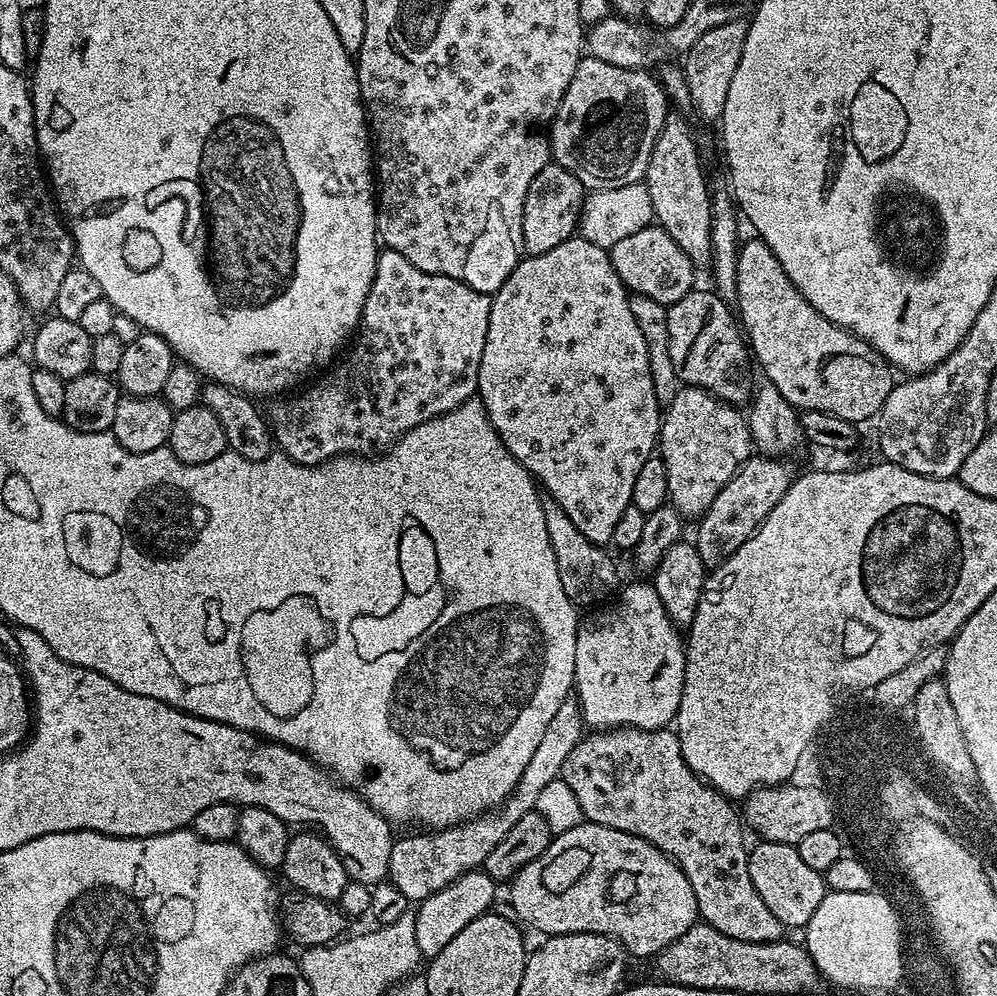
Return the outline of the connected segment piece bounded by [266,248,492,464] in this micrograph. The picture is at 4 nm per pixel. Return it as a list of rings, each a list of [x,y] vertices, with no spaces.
[[[384,248],[376,257],[376,269],[374,270],[374,280],[370,286],[370,294],[366,294],[366,306],[362,310],[359,329],[355,333],[350,347],[343,353],[344,361],[342,361],[342,356],[339,363],[329,367],[325,371],[329,372],[313,388],[306,389],[301,396],[289,395],[287,398],[273,399],[269,403],[272,405],[266,408],[266,416],[270,421],[272,435],[279,451],[299,464],[321,464],[324,460],[333,460],[335,456],[371,457],[373,454],[380,454],[391,448],[404,433],[414,430],[414,426],[422,426],[422,422],[438,418],[442,414],[462,406],[462,402],[473,399],[477,395],[478,366],[482,362],[482,346],[486,346],[486,330],[490,326],[491,305],[492,296],[489,293],[474,290],[470,285],[458,282],[454,278],[426,274],[426,270],[418,270],[418,266],[414,266],[406,258],[402,258],[402,254],[398,254],[393,248]]]

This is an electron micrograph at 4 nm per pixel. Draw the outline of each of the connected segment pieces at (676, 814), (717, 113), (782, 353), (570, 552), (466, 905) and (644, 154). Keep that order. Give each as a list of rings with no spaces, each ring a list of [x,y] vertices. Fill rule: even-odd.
[[[610,728],[607,730],[596,730],[591,734],[585,735],[570,754],[566,757],[565,765],[562,766],[559,779],[566,782],[566,786],[570,786],[570,790],[574,790],[574,798],[578,798],[578,806],[582,806],[582,814],[585,821],[589,824],[605,824],[614,830],[622,830],[634,834],[638,838],[642,838],[646,842],[650,842],[658,850],[667,852],[673,860],[679,864],[680,869],[686,874],[686,878],[690,882],[690,886],[694,886],[694,898],[698,902],[698,910],[700,911],[699,919],[705,924],[714,926],[714,930],[722,930],[722,934],[726,934],[730,938],[742,938],[743,940],[753,940],[754,942],[766,942],[767,940],[779,940],[785,935],[786,929],[782,922],[778,922],[778,918],[774,918],[774,914],[770,914],[770,906],[766,906],[766,902],[762,902],[758,890],[754,890],[754,882],[750,882],[750,870],[748,869],[749,845],[744,845],[745,825],[742,823],[741,813],[738,811],[729,797],[723,796],[716,788],[711,788],[704,783],[700,777],[694,774],[694,770],[690,770],[690,766],[686,766],[686,758],[682,758],[682,746],[679,738],[676,737],[675,731],[663,728]]]
[[[747,19],[731,20],[722,26],[714,26],[714,30],[708,30],[706,34],[702,34],[702,38],[698,38],[698,42],[694,42],[694,46],[690,46],[690,50],[684,53],[682,67],[686,86],[690,90],[691,111],[697,112],[702,119],[719,121],[723,117],[726,110],[726,98],[730,94],[730,82],[734,82],[734,70],[738,70],[738,58],[742,58],[742,46],[746,42],[747,33]]]
[[[745,239],[740,245],[738,290],[734,304],[738,309],[738,318],[751,355],[759,371],[760,368],[764,371],[763,379],[778,386],[778,394],[782,394],[782,398],[786,398],[786,402],[790,402],[800,412],[822,410],[826,414],[834,414],[853,422],[868,420],[871,416],[872,419],[879,417],[894,383],[892,365],[865,340],[859,340],[853,332],[847,332],[842,326],[818,314],[818,310],[810,306],[810,302],[797,290],[794,282],[790,282],[786,270],[782,270],[782,262],[774,258],[770,246],[766,246],[762,239],[751,239]]]
[[[541,495],[540,501],[542,514],[546,514],[546,531],[550,533],[550,546],[554,546],[554,562],[558,562],[558,578],[562,581],[562,590],[566,590],[566,598],[570,598],[570,602],[580,610],[603,605],[621,583],[615,562],[604,553],[607,551],[601,545],[590,542],[590,538],[586,538],[586,534],[582,534],[582,530],[578,530],[578,526],[570,522],[566,510],[562,510],[562,506],[558,506],[552,496]]]
[[[475,870],[465,873],[452,884],[446,885],[440,892],[434,893],[428,900],[423,901],[419,905],[420,912],[415,913],[416,941],[421,957],[437,956],[446,946],[446,942],[450,942],[450,938],[462,934],[462,930],[466,930],[466,926],[470,926],[474,918],[489,911],[493,907],[492,899],[496,896],[496,888],[498,888],[497,881],[487,876],[483,870]]]
[[[585,55],[578,62],[578,70],[574,70],[574,78],[570,78],[570,86],[566,86],[566,94],[562,94],[562,102],[550,125],[551,159],[558,166],[570,170],[570,174],[574,174],[588,190],[639,184],[646,174],[654,142],[664,125],[664,104],[664,89],[651,71],[638,68],[626,70],[622,66],[610,66],[610,62]]]

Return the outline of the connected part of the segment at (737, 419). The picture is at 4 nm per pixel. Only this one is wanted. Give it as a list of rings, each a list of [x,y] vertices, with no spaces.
[[[681,387],[663,409],[658,455],[664,459],[668,498],[685,518],[699,518],[714,502],[718,490],[753,455],[754,445],[745,413],[710,395],[705,388]]]

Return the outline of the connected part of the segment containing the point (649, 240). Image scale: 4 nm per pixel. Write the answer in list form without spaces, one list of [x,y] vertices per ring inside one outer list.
[[[649,226],[638,230],[638,234],[630,234],[630,238],[622,238],[622,242],[610,249],[610,255],[614,270],[629,293],[646,294],[646,298],[654,298],[654,302],[669,305],[693,291],[697,265],[662,227]]]

